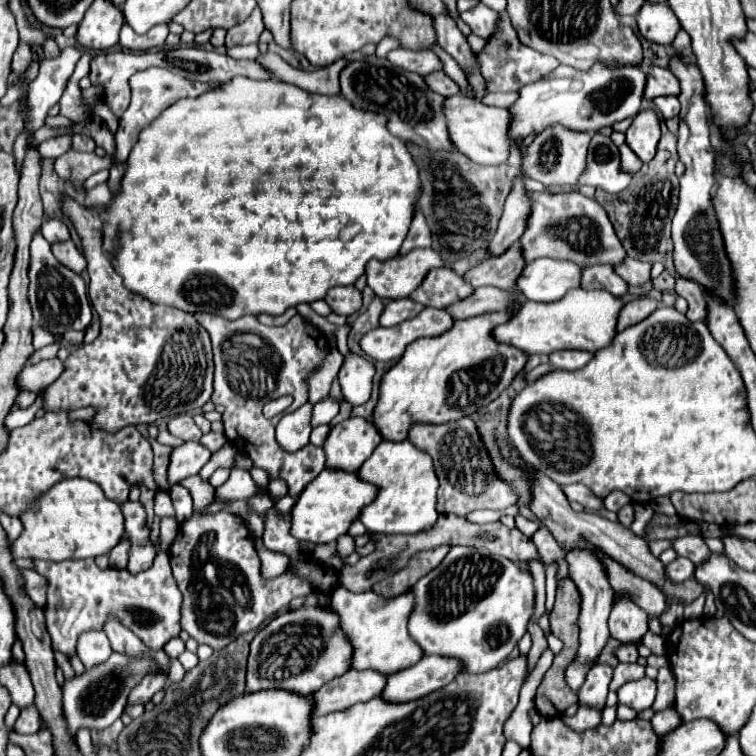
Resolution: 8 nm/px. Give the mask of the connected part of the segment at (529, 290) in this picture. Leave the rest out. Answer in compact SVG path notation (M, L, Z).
M549 257L527 263L515 283L519 295L541 303L559 301L573 287L579 287L579 265Z

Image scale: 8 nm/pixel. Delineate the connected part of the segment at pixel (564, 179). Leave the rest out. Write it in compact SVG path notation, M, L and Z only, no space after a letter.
M545 129L539 137L533 139L533 143L525 149L521 167L525 177L535 179L543 183L547 193L563 193L563 187L577 189L579 177L585 171L585 161L587 161L587 147L589 147L589 135L587 133L571 133L571 129Z

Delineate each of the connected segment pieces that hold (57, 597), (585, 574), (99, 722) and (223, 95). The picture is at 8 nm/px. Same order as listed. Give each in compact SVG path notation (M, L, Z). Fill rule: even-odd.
M157 553L151 569L137 575L127 569L99 569L93 559L83 561L35 561L35 571L49 583L45 621L53 641L53 649L73 657L75 645L85 631L103 631L109 617L119 619L129 631L133 631L147 647L163 649L163 645L179 635L179 605L181 591L171 575L169 555Z
M575 549L575 553L567 553L567 563L571 569L571 579L577 585L581 593L581 613L579 613L579 649L575 653L575 659L565 671L565 683L567 687L577 695L579 687L583 685L587 671L597 663L597 657L601 655L603 647L609 641L609 629L607 629L607 619L613 607L613 589L607 585L607 577L603 573L603 565L591 557L591 553L583 553L583 549Z
M113 653L99 669L85 671L81 677L73 677L63 685L63 713L67 713L67 725L71 725L71 733L77 733L79 727L89 729L105 729L109 727L125 709L129 691L143 679L151 661L133 659Z
M233 77L229 83L221 83L219 87L203 93L201 97L195 97L195 99L179 99L175 105L167 107L151 125L147 125L147 129L143 129L143 133L139 135L139 141L135 143L129 159L127 159L127 169L125 169L125 175L121 179L121 191L119 193L113 193L111 201L107 205L99 205L95 209L95 215L101 223L101 237L103 237L103 249L111 255L111 263L115 267L115 271L125 279L125 285L127 289L131 289L133 293L137 295L143 295L147 297L149 301L153 303L165 303L165 305L171 305L171 307L177 307L177 309L183 309L187 313L213 313L213 315L219 315L223 319L229 319L229 321L235 321L243 315L259 315L259 313L269 313L269 315L281 315L285 313L285 309L289 307L295 307L299 303L313 303L317 299L323 299L327 295L327 291L331 287L337 287L337 285L353 285L357 281L357 277L363 275L363 269L365 269L365 263L369 259L391 259L399 253L399 247L403 243L403 237L407 235L407 225L411 223L411 209L415 209L415 201L419 199L419 173L415 169L415 163L411 161L411 155L407 151L407 145L401 143L397 137L391 137L391 133L387 133L387 127L385 127L385 121L383 117L375 117L375 113L359 113L359 109L351 109L351 105L347 105L347 101L343 101L343 97L327 97L327 95L319 95L319 93L307 93L295 85L289 85L289 83L279 83L279 81L271 81L271 79L265 79L265 81L255 81L255 79L249 79L249 77ZM275 173L283 173L285 179L281 183L275 181Z

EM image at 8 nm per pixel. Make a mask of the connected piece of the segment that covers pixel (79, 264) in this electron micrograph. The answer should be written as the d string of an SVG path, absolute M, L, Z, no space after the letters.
M73 241L53 243L53 245L51 245L51 251L53 251L53 255L55 255L65 267L69 267L69 269L75 271L75 273L81 273L81 271L87 267L85 257L79 253L79 249L75 247Z

